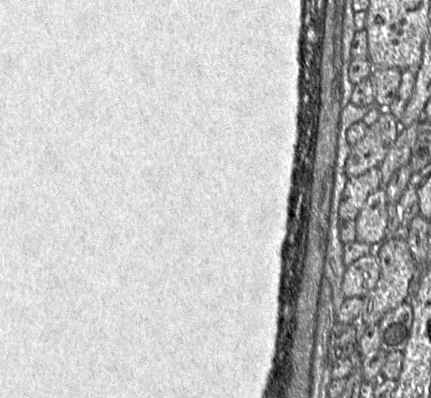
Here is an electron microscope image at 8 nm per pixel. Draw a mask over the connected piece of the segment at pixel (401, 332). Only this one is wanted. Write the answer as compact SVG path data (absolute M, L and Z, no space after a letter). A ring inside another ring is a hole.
M408 301L386 313L378 323L380 348L385 352L402 351L409 340L413 310Z

